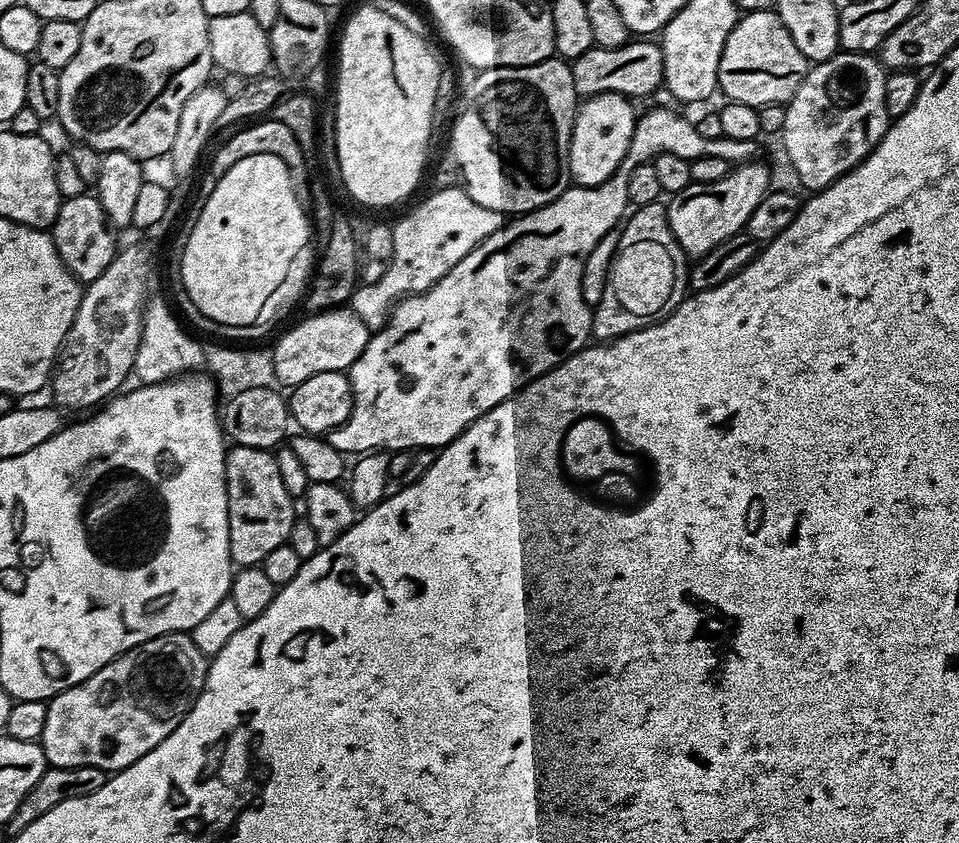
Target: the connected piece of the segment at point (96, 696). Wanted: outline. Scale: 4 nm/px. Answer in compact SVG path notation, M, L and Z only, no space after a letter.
M168 632L158 638L150 638L118 658L114 658L102 670L90 674L73 688L62 690L47 701L46 730L42 730L39 743L44 757L54 768L70 766L94 766L105 774L115 774L128 768L138 758L150 754L182 722L192 708L208 677L209 661L194 646L188 632Z

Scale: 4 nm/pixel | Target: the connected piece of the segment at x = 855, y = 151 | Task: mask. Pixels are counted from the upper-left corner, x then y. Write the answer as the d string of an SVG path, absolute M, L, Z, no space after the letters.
M845 52L831 56L826 62L812 64L806 78L798 86L794 98L785 110L785 126L782 131L784 152L796 171L796 176L808 187L809 193L829 188L867 158L886 134L890 118L886 114L886 69L875 55L866 52Z

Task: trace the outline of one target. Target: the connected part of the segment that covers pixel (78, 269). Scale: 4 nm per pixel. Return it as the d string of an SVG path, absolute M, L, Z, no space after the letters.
M95 194L61 199L58 218L52 223L50 235L58 250L58 258L62 258L66 270L70 270L70 274L74 274L81 282L97 280L118 251L117 233Z

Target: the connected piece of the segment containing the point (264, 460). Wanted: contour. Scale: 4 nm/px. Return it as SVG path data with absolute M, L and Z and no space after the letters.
M237 444L227 449L224 477L228 491L228 541L236 566L263 565L266 554L288 542L298 512L292 509L294 497L282 486L278 462L269 449Z

